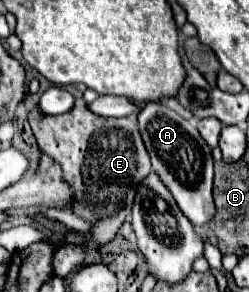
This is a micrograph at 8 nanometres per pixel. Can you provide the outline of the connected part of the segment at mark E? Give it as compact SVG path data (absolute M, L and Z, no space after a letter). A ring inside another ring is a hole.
M77 99L77 105L69 113L63 113L63 115L43 115L41 109L35 107L29 111L29 123L35 133L39 149L43 153L47 153L49 157L53 157L61 165L63 177L75 193L75 199L73 199L69 211L83 217L85 221L91 221L95 227L91 233L85 233L87 245L99 247L99 245L111 241L117 235L121 223L131 215L133 193L137 191L137 183L141 183L141 177L145 177L145 173L151 173L149 153L147 153L147 149L141 141L139 129L137 129L137 115L131 113L121 119L101 117L101 115L91 113L83 99Z

